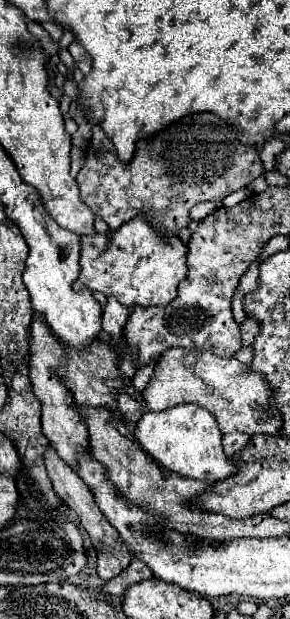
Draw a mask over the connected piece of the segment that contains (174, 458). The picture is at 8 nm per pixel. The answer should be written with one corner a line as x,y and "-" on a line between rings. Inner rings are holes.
178,404
162,412
144,412
136,424
134,438
140,442
144,452
150,454
150,458
180,476
190,476
212,484
238,472
238,466
224,454
222,432
214,414
196,404

